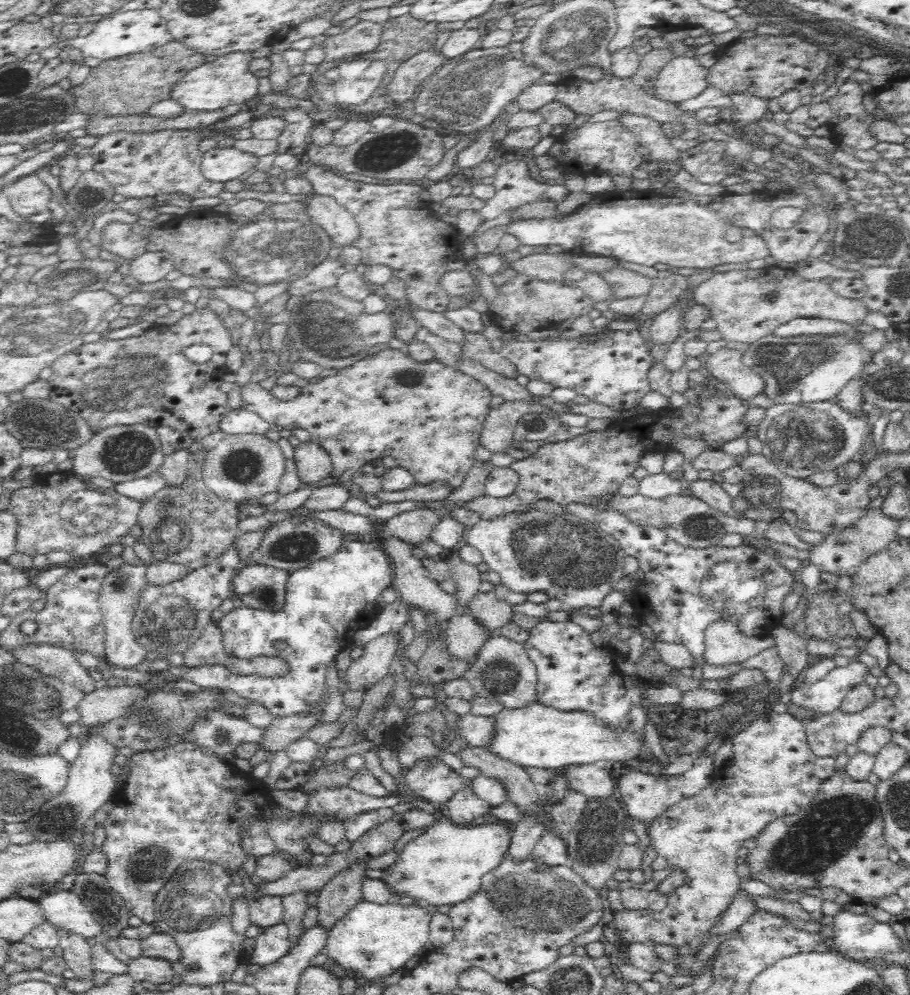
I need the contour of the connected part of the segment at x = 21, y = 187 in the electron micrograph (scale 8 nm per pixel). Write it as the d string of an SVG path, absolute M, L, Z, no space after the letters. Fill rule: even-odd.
M35 173L9 184L4 194L14 212L26 218L49 210L48 201L54 198L50 188Z

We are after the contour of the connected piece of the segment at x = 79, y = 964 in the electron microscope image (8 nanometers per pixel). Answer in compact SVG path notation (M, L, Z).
M56 928L63 948L63 958L67 961L68 968L74 972L75 977L92 978L94 974L91 961L91 949L85 939L78 934L73 934L66 929Z

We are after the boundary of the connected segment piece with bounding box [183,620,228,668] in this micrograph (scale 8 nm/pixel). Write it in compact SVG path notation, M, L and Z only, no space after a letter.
M213 620L207 622L202 638L183 653L184 664L190 668L222 665L226 658L222 631Z

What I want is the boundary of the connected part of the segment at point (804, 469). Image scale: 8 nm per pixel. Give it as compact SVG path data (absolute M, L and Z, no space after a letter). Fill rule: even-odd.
M824 400L822 402L801 402L801 404L776 404L767 409L762 422L748 425L747 431L756 432L756 436L747 438L748 452L762 453L772 464L787 476L806 479L816 472L837 469L852 460L852 456L864 444L865 435L869 432L868 419L844 410L838 402Z

